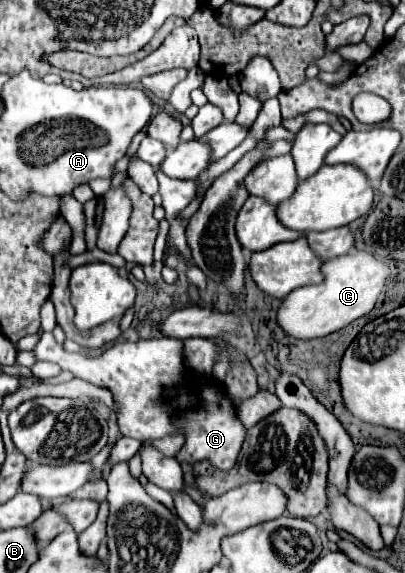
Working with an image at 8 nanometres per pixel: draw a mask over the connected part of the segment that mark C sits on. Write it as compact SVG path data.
M351 251L323 263L323 283L291 291L277 309L277 325L295 339L309 341L325 337L367 315L385 287L389 267L367 251Z

